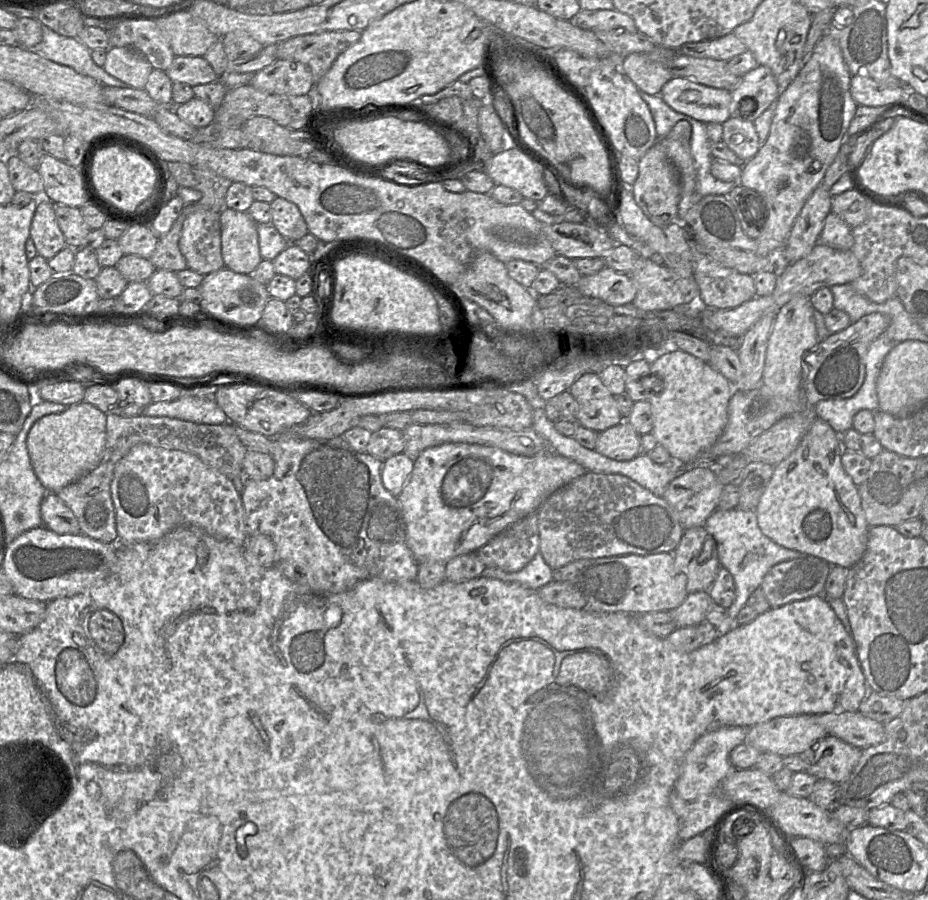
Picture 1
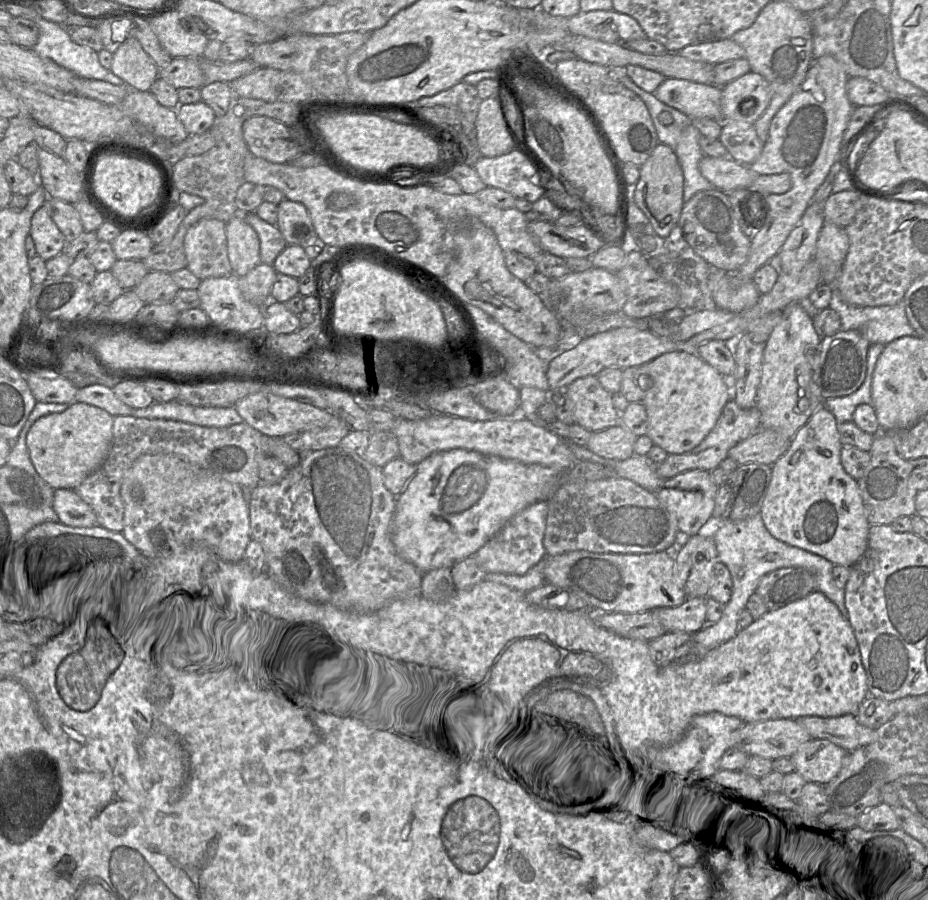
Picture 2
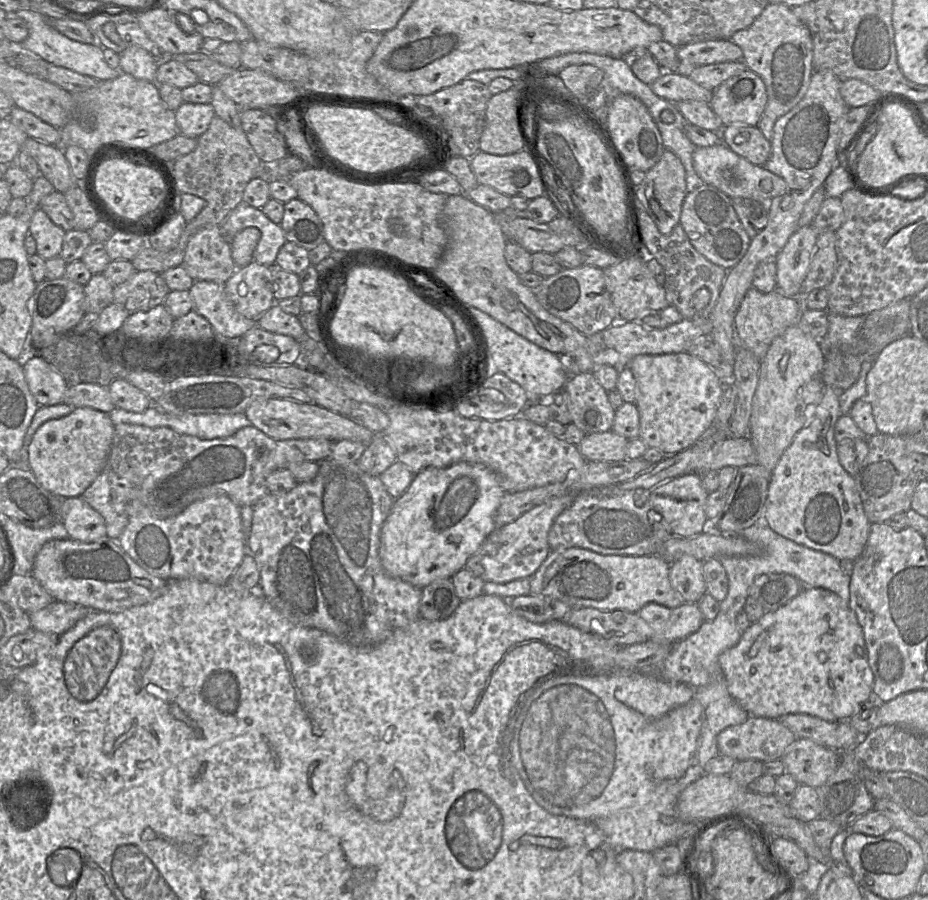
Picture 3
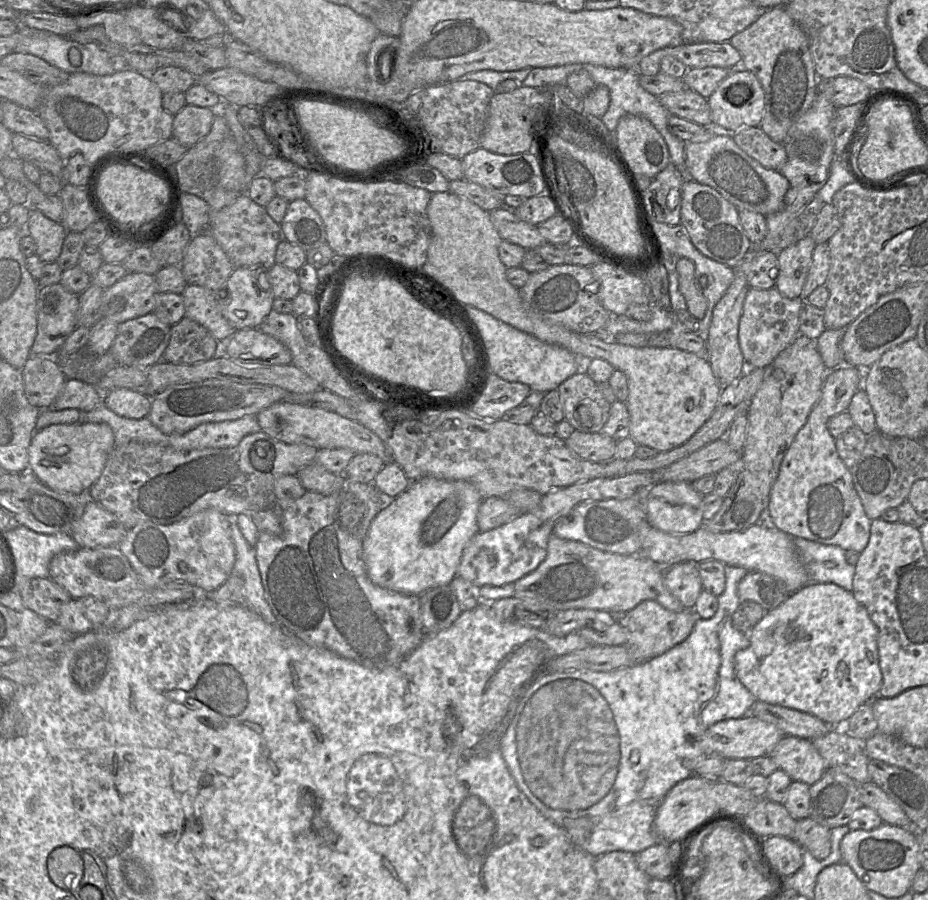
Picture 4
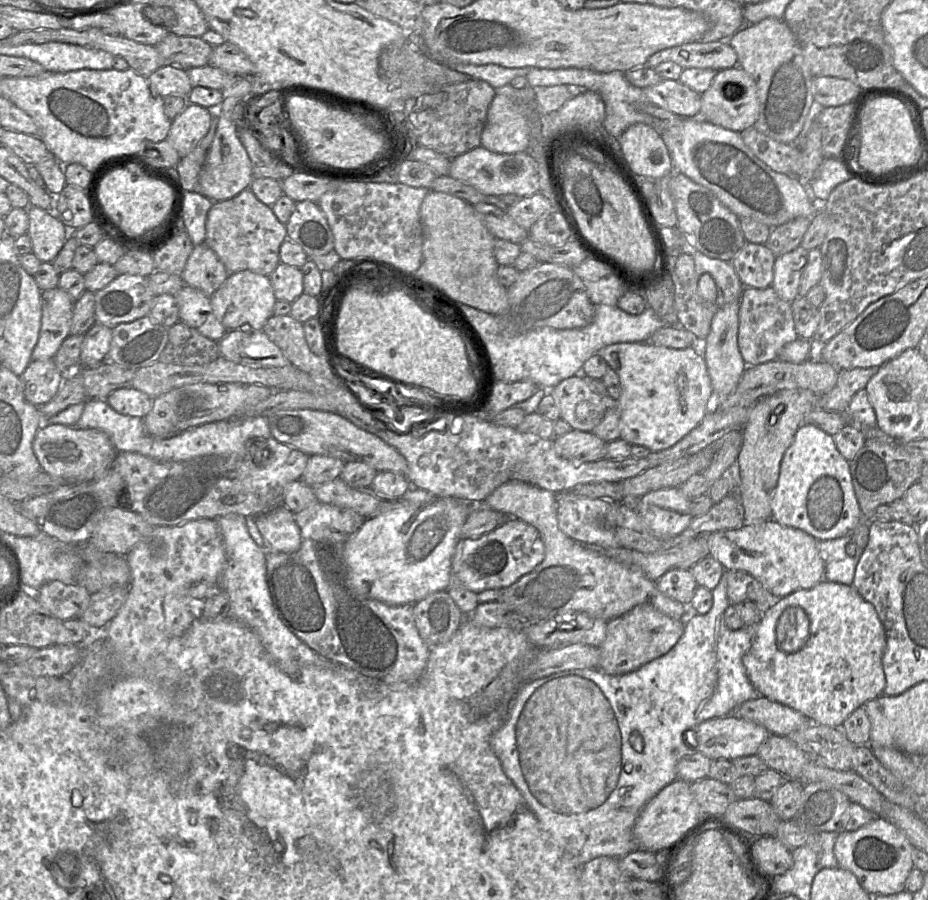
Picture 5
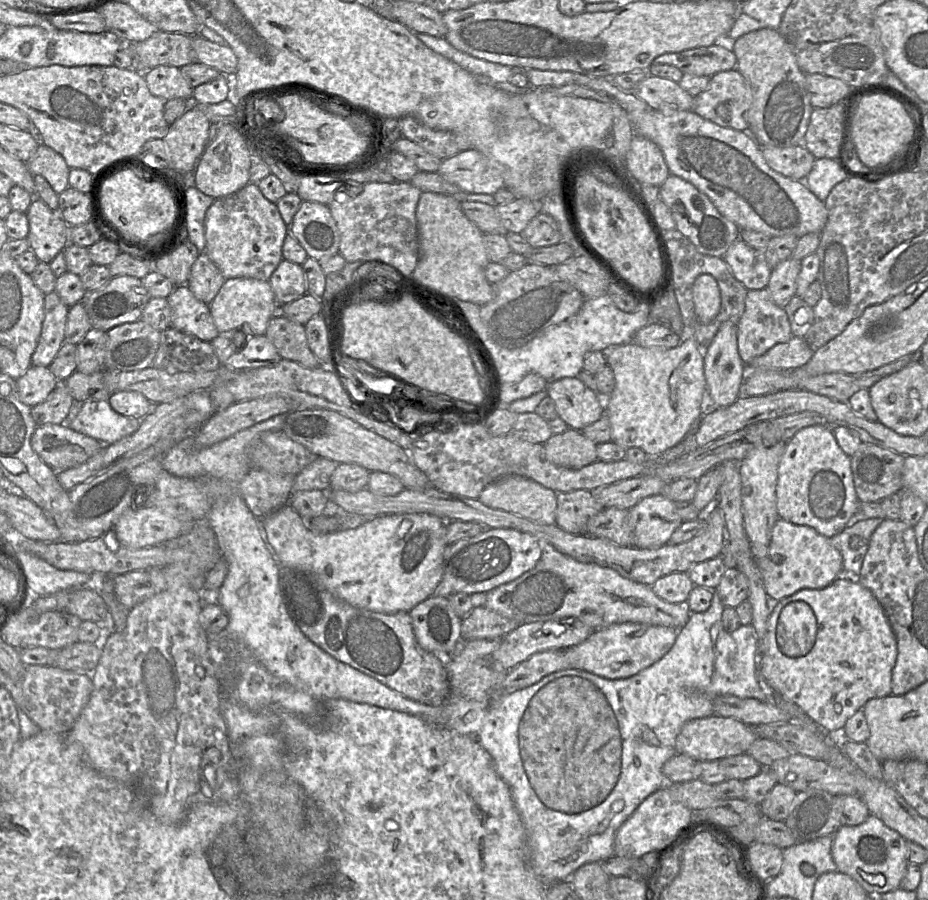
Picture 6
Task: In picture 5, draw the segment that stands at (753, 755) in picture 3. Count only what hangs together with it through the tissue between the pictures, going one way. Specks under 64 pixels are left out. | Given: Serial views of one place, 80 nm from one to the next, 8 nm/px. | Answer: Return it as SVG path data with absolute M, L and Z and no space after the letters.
M734 714L703 721L690 730L696 735L696 751L711 760L756 755L760 745L774 735L765 727Z

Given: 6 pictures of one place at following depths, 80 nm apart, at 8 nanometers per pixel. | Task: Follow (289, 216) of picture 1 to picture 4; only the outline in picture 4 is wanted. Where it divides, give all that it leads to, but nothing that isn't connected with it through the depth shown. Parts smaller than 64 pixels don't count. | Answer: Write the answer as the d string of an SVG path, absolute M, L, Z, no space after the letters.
M305 199L288 202L286 214L280 226L285 239L304 251L326 243L324 224Z

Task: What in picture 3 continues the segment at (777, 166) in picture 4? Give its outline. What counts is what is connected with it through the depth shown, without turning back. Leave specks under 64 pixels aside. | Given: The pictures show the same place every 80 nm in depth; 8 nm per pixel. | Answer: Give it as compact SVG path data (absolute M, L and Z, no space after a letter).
M733 124L721 130L721 140L736 154L763 166L771 156L771 142L757 126Z

